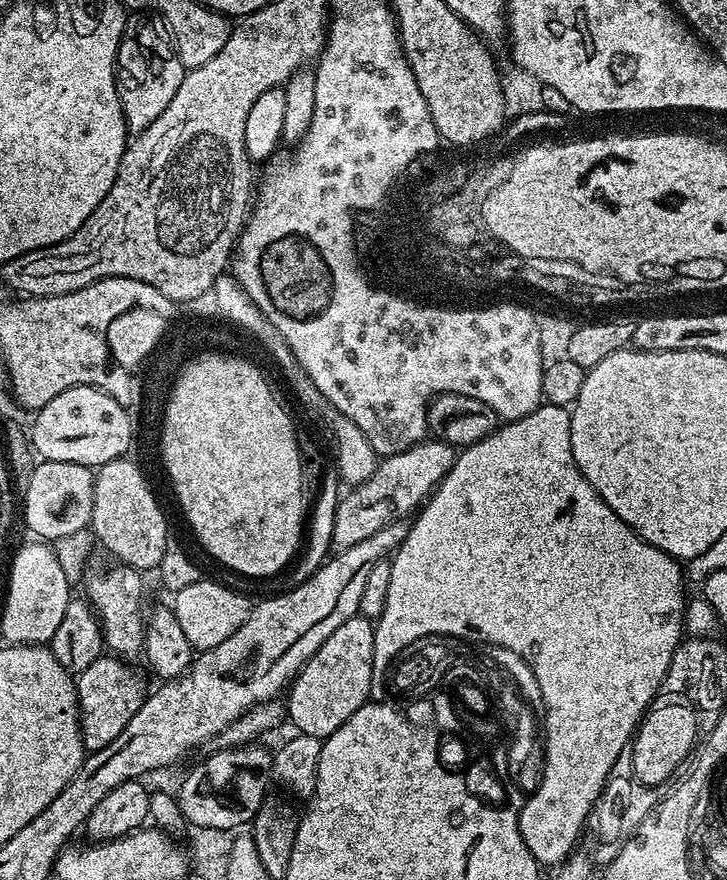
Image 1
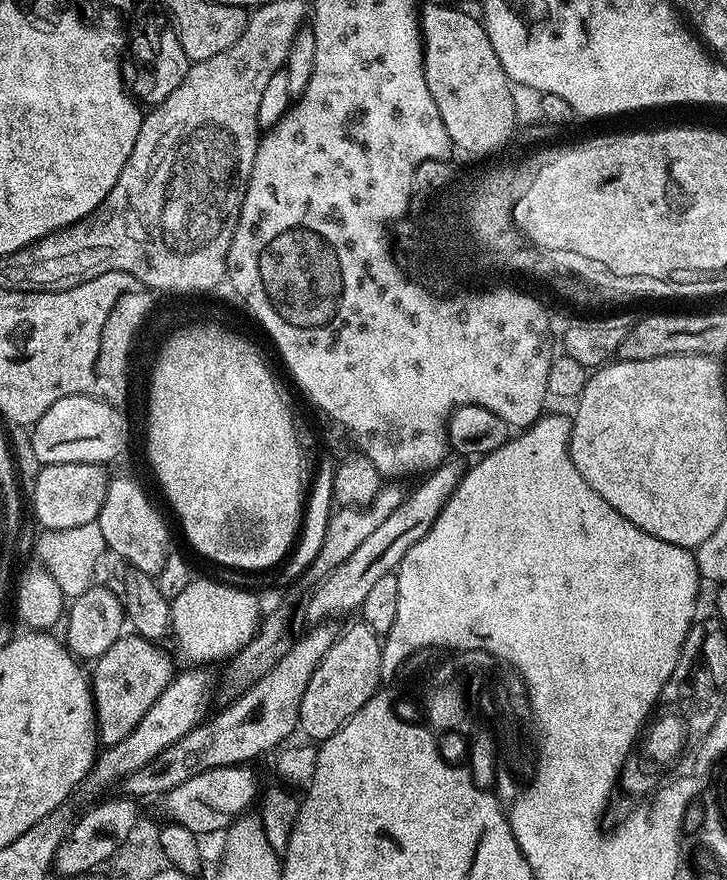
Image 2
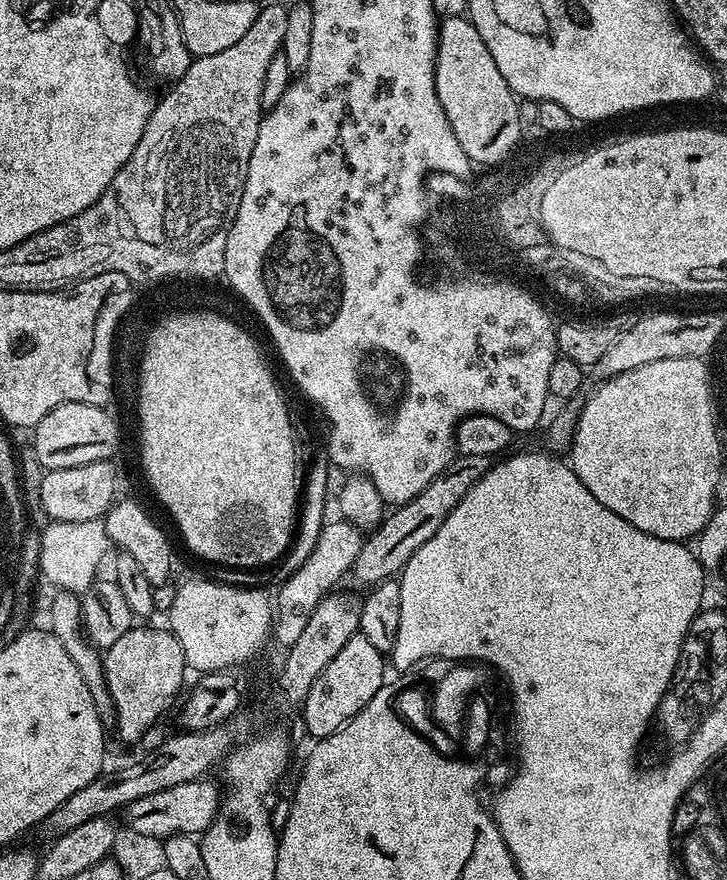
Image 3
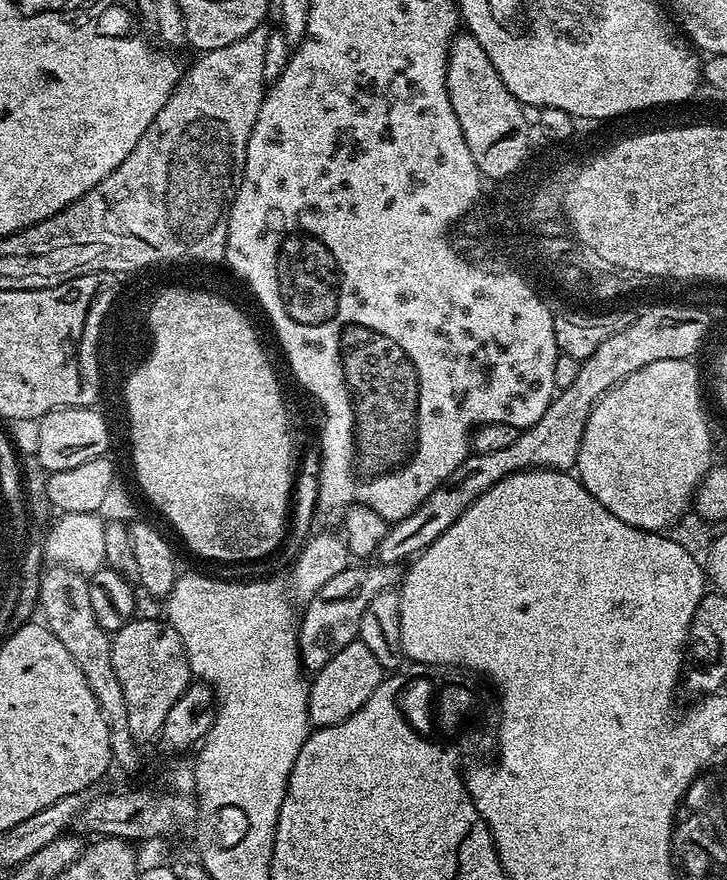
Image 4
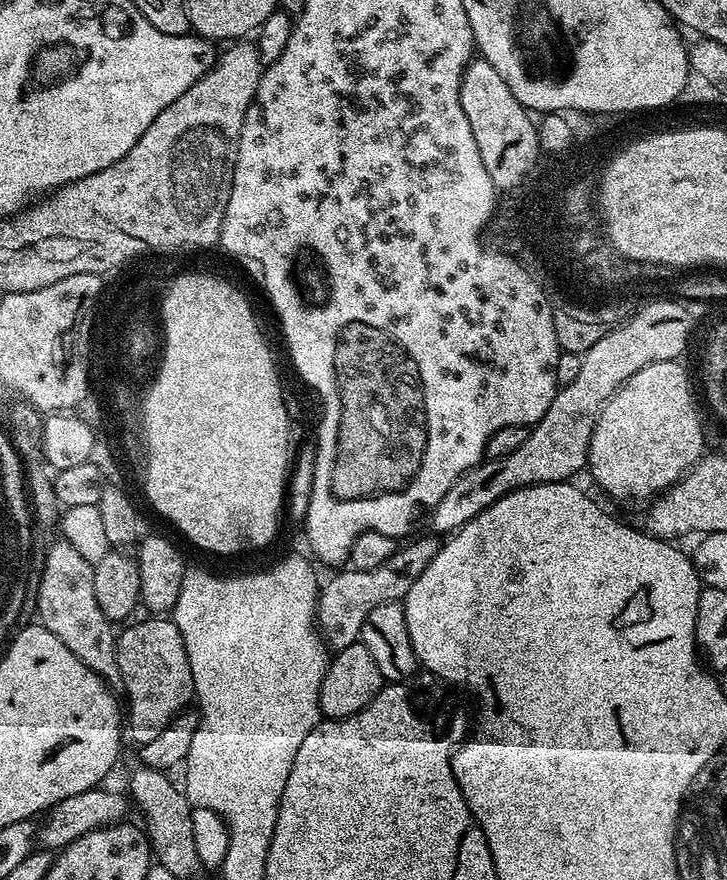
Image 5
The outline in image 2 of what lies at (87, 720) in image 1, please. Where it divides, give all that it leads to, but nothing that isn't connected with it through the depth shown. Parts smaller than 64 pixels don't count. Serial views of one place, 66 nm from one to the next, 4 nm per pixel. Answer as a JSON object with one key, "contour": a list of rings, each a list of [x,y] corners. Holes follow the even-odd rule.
{"contour":[[[125,634],[91,665],[92,702],[96,706],[96,734],[101,745],[122,742],[146,718],[146,710],[158,702],[162,690],[170,686],[174,675],[172,660],[160,647],[157,641]]]}

